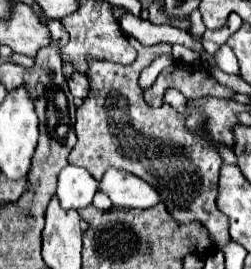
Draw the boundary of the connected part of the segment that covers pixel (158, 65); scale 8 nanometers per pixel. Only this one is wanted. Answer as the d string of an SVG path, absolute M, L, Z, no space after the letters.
M161 55L159 58L155 58L149 66L143 68L143 72L141 72L141 76L139 76L139 86L141 86L143 90L151 88L153 82L155 82L155 78L159 76L165 66L169 66L173 62L174 58L172 55Z

